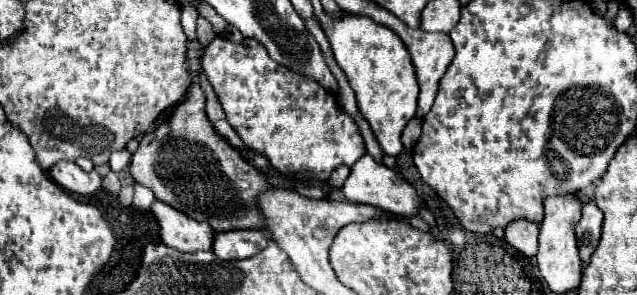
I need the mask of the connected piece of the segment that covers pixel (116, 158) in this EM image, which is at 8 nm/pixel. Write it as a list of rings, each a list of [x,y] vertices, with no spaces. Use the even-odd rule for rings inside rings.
[[[122,149],[122,151],[116,151],[116,153],[112,153],[112,155],[110,155],[108,165],[110,165],[110,169],[112,169],[112,171],[122,171],[124,167],[128,167],[130,159],[132,159],[132,155],[130,155],[126,149]]]

